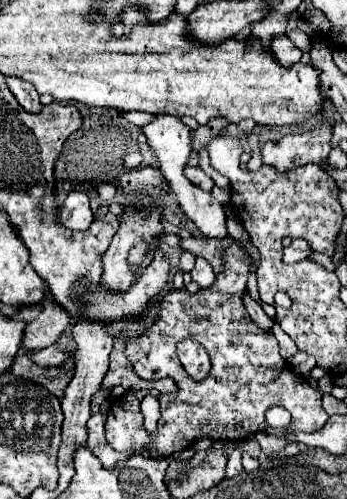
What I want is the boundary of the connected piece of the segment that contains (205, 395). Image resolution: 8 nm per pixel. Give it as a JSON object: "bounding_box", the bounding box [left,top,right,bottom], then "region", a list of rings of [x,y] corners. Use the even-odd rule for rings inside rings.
{"bounding_box":[106,242,328,454],"region":[[[236,242],[232,248],[226,250],[224,254],[224,266],[226,270],[218,276],[212,288],[198,290],[196,294],[190,294],[188,290],[176,290],[164,296],[162,308],[160,308],[160,318],[158,322],[140,338],[134,338],[126,344],[126,356],[130,358],[136,368],[152,368],[158,364],[158,368],[166,368],[164,372],[172,372],[172,378],[178,384],[176,394],[158,394],[154,390],[154,396],[160,400],[162,416],[158,420],[158,432],[150,436],[144,426],[142,426],[142,414],[140,414],[140,402],[144,394],[152,394],[152,390],[128,390],[124,396],[120,396],[108,414],[106,420],[106,440],[114,450],[132,450],[132,448],[144,448],[144,446],[154,446],[160,454],[174,454],[180,452],[188,446],[194,444],[198,438],[210,438],[210,440],[244,440],[256,432],[270,432],[272,428],[266,424],[266,410],[272,406],[284,406],[290,414],[290,430],[302,430],[302,432],[312,432],[320,430],[328,414],[322,408],[322,394],[310,386],[310,382],[298,374],[292,372],[288,362],[278,354],[278,340],[274,334],[264,332],[258,328],[246,314],[246,308],[242,306],[242,294],[246,290],[246,278],[248,278],[248,268],[250,268],[250,256],[246,250]],[[184,338],[194,338],[204,346],[211,359],[212,368],[210,374],[200,380],[200,382],[180,382],[182,380],[182,366],[178,366],[176,358],[176,344]]]}

